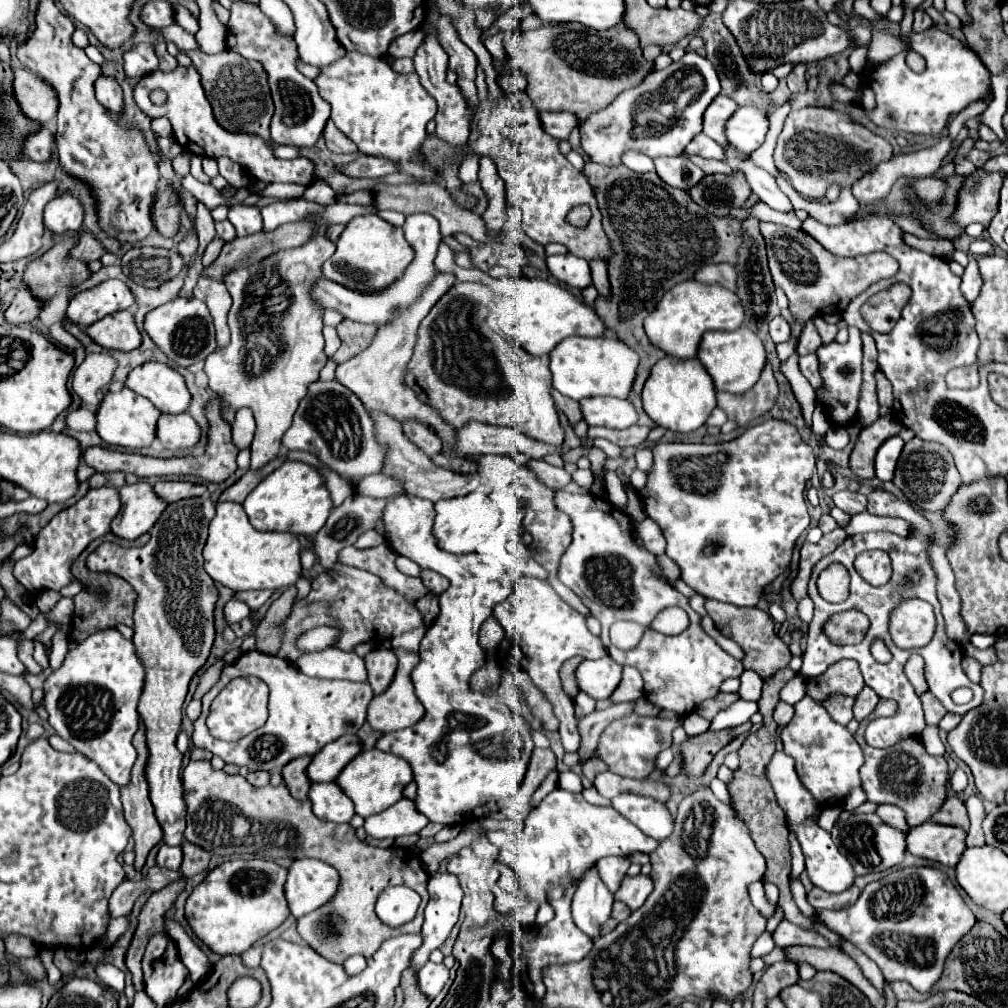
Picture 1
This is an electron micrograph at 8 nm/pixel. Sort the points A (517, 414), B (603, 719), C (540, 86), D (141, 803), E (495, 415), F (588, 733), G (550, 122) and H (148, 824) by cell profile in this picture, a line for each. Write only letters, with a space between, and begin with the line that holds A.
A E
B F
C
D H
G

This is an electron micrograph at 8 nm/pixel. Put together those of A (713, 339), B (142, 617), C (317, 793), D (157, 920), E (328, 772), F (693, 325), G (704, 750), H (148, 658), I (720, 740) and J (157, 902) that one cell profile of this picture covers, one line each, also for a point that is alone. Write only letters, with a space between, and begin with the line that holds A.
A
B H
C
D J
E
F
G I

